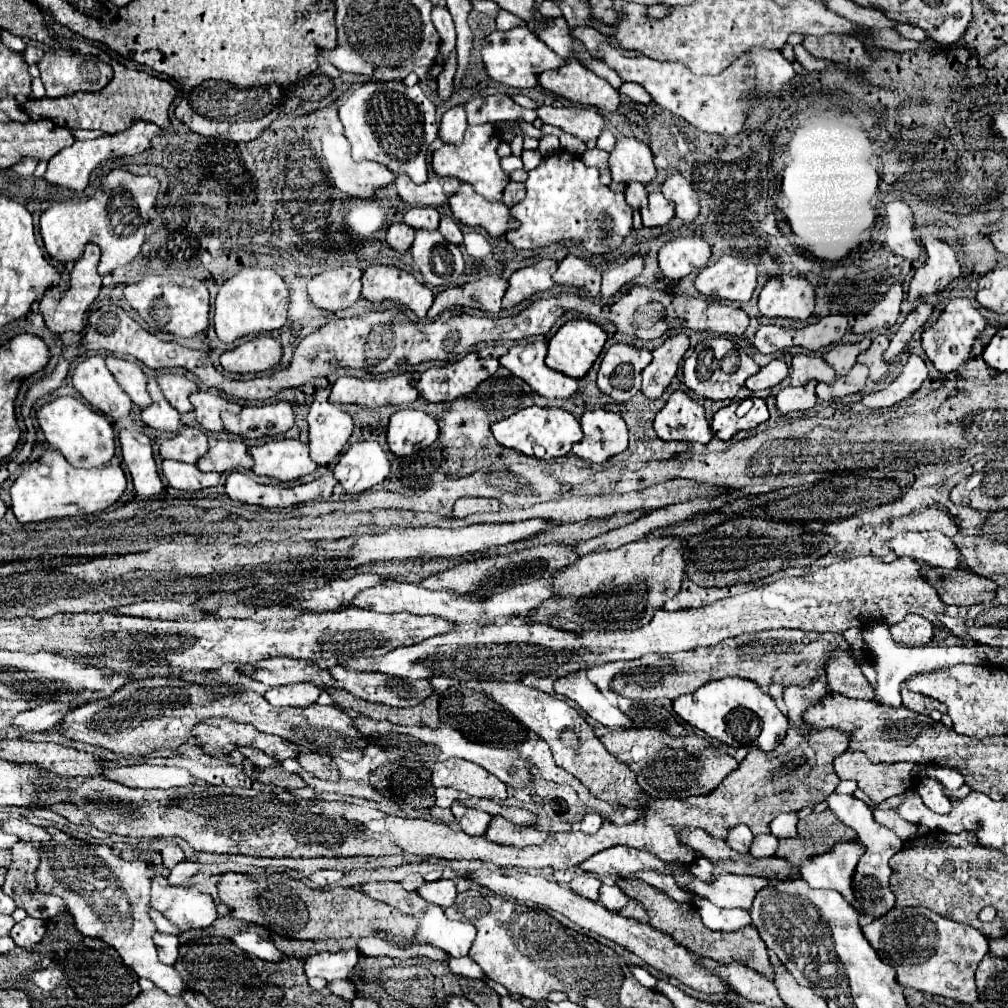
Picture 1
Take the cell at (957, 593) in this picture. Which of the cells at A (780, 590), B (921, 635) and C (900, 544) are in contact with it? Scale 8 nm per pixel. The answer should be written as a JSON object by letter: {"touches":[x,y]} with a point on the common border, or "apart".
{"A":{"touches":[931,585]},"B":"apart","C":{"touches":[939,566]}}

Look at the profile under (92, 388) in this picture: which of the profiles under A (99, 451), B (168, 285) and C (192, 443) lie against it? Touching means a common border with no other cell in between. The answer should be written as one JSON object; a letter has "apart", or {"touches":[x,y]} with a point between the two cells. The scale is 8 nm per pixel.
{"A":{"touches":[97,410]},"B":"apart","C":"apart"}

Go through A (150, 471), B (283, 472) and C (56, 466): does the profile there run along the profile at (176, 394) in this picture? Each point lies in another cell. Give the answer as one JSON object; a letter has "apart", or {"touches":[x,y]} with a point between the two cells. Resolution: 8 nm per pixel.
{"A":"apart","B":"apart","C":"apart"}

